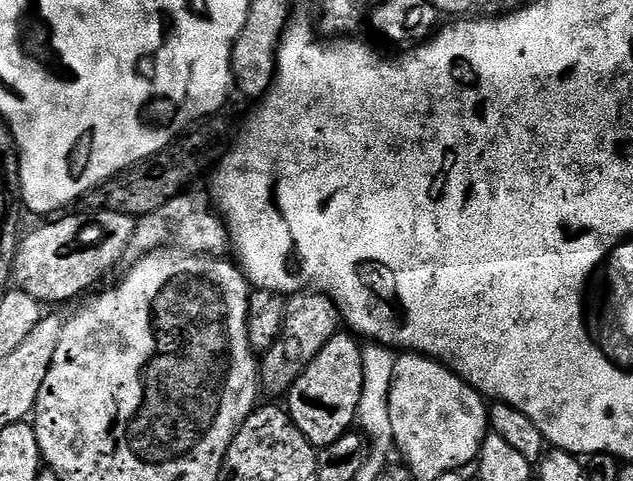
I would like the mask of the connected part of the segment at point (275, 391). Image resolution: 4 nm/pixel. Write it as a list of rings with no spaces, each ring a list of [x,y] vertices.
[[[318,290],[296,292],[287,300],[287,317],[283,319],[283,333],[278,342],[267,352],[262,353],[259,360],[259,387],[271,396],[286,397],[293,382],[304,368],[321,354],[321,346],[329,342],[340,331],[341,317],[335,303]]]

